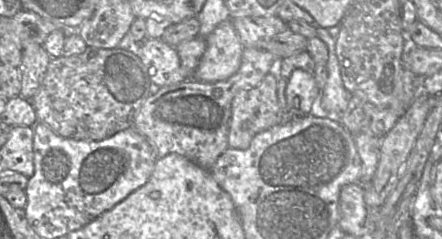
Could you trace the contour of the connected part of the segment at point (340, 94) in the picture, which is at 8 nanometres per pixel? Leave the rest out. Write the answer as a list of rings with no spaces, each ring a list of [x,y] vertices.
[[[335,28],[319,29],[317,38],[324,41],[329,48],[328,78],[309,115],[340,117],[355,95],[344,87],[341,79],[340,66],[335,56]]]

